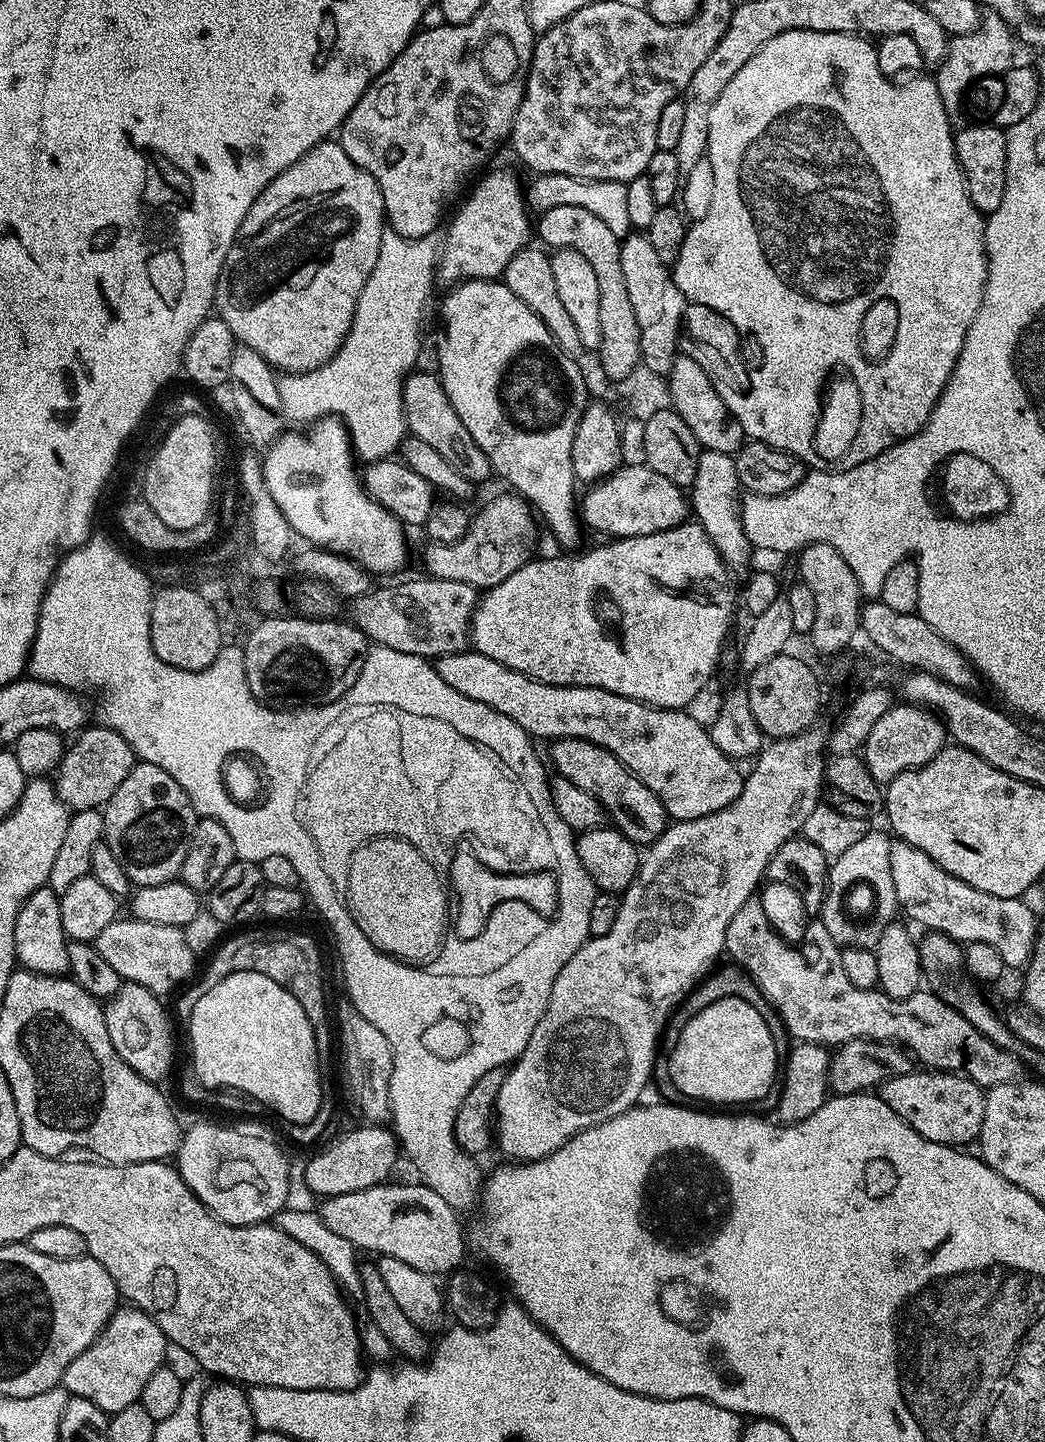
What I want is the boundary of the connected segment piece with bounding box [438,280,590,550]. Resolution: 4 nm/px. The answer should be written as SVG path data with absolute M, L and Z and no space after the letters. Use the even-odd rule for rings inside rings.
M466 280L457 283L453 288L456 289L445 298L444 305L440 308L440 316L444 319L444 333L440 336L440 368L438 367L438 375L442 386L446 390L446 398L450 398L450 406L454 406L454 410L458 410L458 418L462 418L462 426L466 426L466 430L470 430L470 438L474 438L474 442L478 442L482 454L486 454L486 458L492 463L493 473L497 477L500 475L502 479L509 480L516 487L513 489L524 500L528 501L538 512L540 510L544 514L544 518L553 534L556 535L558 543L565 544L568 547L565 549L575 549L572 547L580 540L582 520L578 515L578 492L576 496L575 488L575 486L577 487L577 478L572 472L572 447L574 446L574 434L578 430L578 422L582 418L584 408L590 402L588 384L584 381L579 366L576 365L579 363L573 357L566 355L556 345L550 330L546 330L542 318L538 318L538 314L534 314L534 310L530 310L530 306L526 306L526 302L522 302L522 298L514 295L503 282Z

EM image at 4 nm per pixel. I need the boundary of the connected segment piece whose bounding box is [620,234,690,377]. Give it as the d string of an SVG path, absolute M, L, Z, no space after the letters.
M629 234L623 237L620 249L626 291L634 306L634 318L638 318L642 364L654 374L667 377L678 355L676 343L680 340L680 327L684 324L684 315L690 309L690 301L682 294L682 290L678 290L676 279L672 277L672 268L664 264L662 258L658 258L658 253L654 246L650 246L647 235Z

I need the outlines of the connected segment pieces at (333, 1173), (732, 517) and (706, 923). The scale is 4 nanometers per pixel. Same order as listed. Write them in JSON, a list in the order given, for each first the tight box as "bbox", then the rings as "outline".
[{"bbox":[304,1126,398,1198],"outline":[[[364,1126],[345,1134],[341,1140],[333,1142],[329,1148],[321,1150],[308,1160],[304,1168],[304,1184],[319,1198],[341,1196],[358,1190],[372,1188],[389,1179],[398,1156],[398,1141],[384,1126]]]},{"bbox":[688,449,752,566],"outline":[[[703,449],[698,460],[695,480],[688,494],[691,511],[715,543],[715,548],[730,566],[744,563],[752,554],[745,527],[742,526],[741,506],[743,504],[740,479],[737,476],[735,459],[726,452]]]},{"bbox":[494,730,825,1162],"outline":[[[816,730],[791,736],[788,740],[772,740],[754,760],[751,765],[753,766],[752,773],[750,771],[747,773],[742,794],[729,808],[723,808],[714,814],[706,814],[702,818],[669,823],[664,833],[643,853],[636,881],[619,897],[620,909],[618,918],[614,918],[614,926],[610,926],[610,931],[606,934],[589,938],[578,950],[578,954],[574,954],[574,958],[570,958],[570,962],[562,966],[558,978],[554,978],[554,986],[550,990],[546,1010],[538,1026],[534,1026],[534,1034],[530,1034],[530,1042],[526,1042],[518,1059],[507,1069],[494,1109],[494,1136],[498,1144],[500,1140],[501,1150],[512,1159],[509,1161],[531,1162],[540,1160],[543,1156],[549,1156],[552,1152],[559,1150],[570,1138],[586,1131],[587,1128],[593,1128],[618,1114],[627,1112],[639,1101],[636,1099],[643,1094],[644,1087],[647,1086],[648,1079],[652,1076],[652,1063],[656,1060],[656,1044],[658,1048],[664,1025],[668,1023],[672,1013],[679,1008],[685,996],[713,971],[717,963],[715,960],[724,952],[726,926],[730,926],[730,918],[734,918],[734,914],[742,910],[747,900],[753,899],[755,892],[752,891],[759,886],[760,879],[762,881],[765,879],[768,863],[770,858],[774,858],[778,846],[793,839],[801,831],[806,818],[810,817],[810,812],[821,803],[822,789],[825,785],[825,748],[825,737],[823,735],[820,737]]]}]

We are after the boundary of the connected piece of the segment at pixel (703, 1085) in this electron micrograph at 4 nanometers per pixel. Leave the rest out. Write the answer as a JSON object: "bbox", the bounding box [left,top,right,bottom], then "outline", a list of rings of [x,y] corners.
{"bbox":[667,998,778,1104],"outline":[[[722,998],[694,1014],[667,1055],[668,1076],[673,1086],[682,1095],[689,1096],[692,1102],[709,1100],[712,1104],[748,1104],[751,1100],[762,1099],[771,1090],[772,1083],[774,1088],[778,1080],[776,1047],[770,1026],[766,1026],[762,1014],[742,998]]]}

